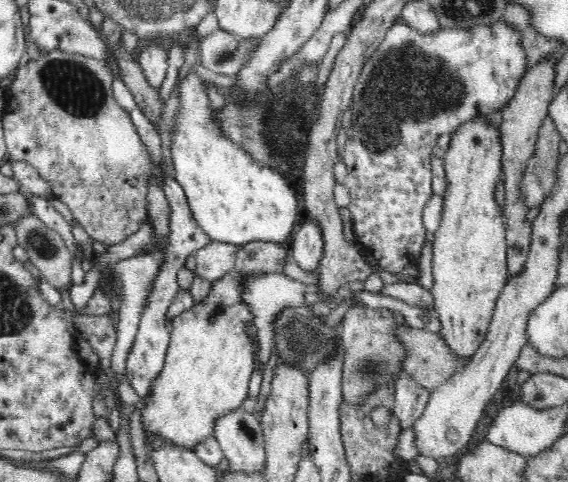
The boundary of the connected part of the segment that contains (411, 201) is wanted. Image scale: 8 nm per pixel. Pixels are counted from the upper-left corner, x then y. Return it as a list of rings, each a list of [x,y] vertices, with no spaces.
[[[498,18],[491,23],[475,24],[470,28],[460,28],[459,30],[442,30],[438,35],[426,36],[410,28],[402,21],[396,21],[381,41],[380,46],[374,50],[360,73],[360,78],[353,86],[352,105],[350,108],[349,118],[352,119],[351,127],[347,130],[348,138],[344,142],[344,153],[342,161],[345,163],[347,170],[345,176],[346,186],[349,188],[350,202],[348,208],[353,220],[354,235],[357,237],[359,246],[368,248],[368,253],[374,257],[375,264],[380,266],[388,274],[403,274],[406,268],[416,268],[422,260],[424,248],[429,247],[428,238],[426,238],[426,225],[423,221],[423,210],[425,204],[430,200],[434,193],[432,188],[433,170],[432,148],[436,146],[436,140],[444,133],[454,133],[463,124],[470,123],[472,120],[480,119],[492,113],[506,111],[508,104],[515,98],[520,84],[524,82],[524,76],[528,74],[530,61],[528,61],[528,51],[525,46],[525,33],[516,23],[510,23],[505,18]]]

